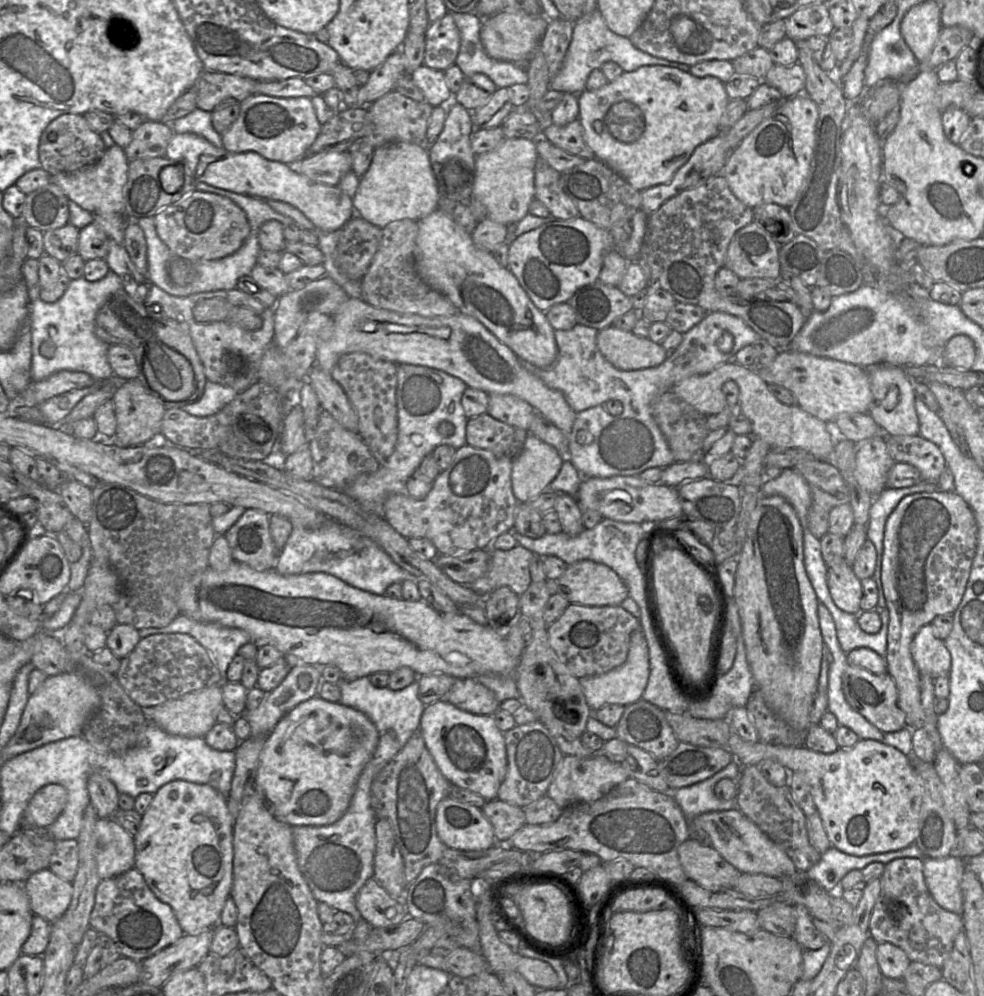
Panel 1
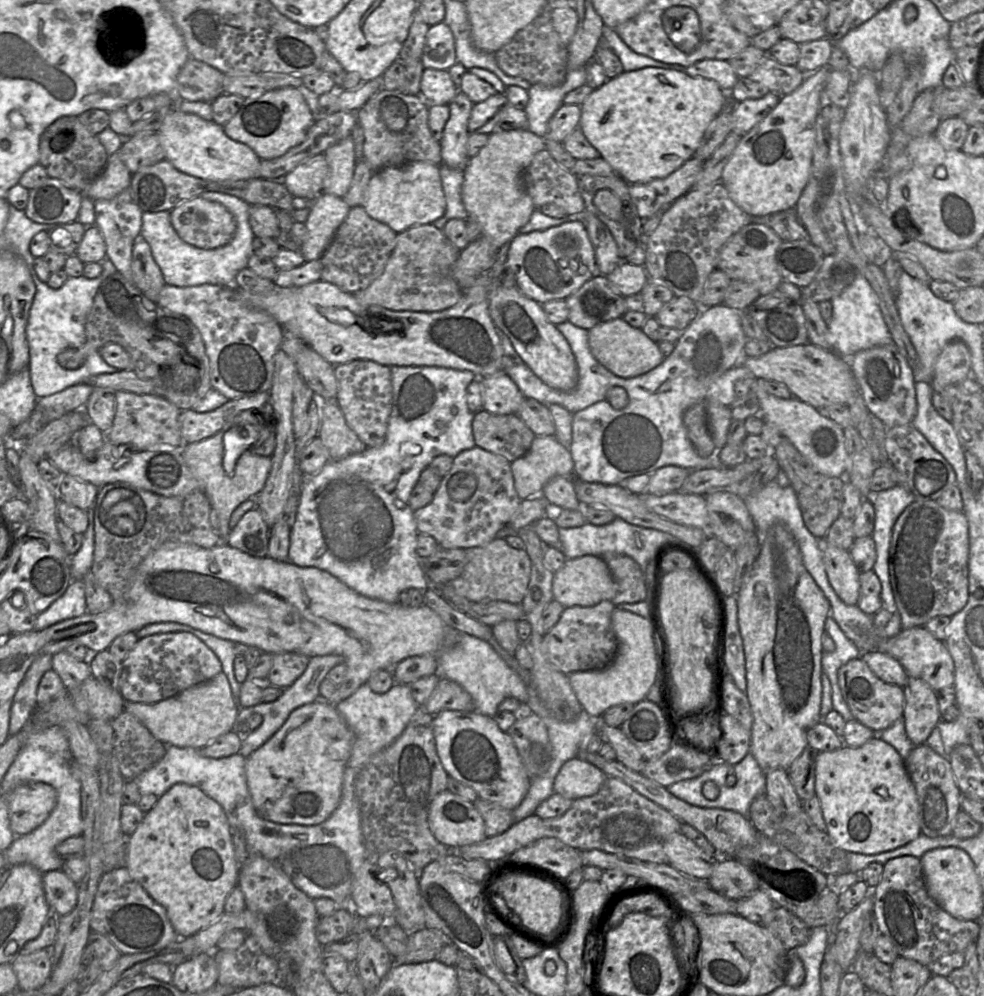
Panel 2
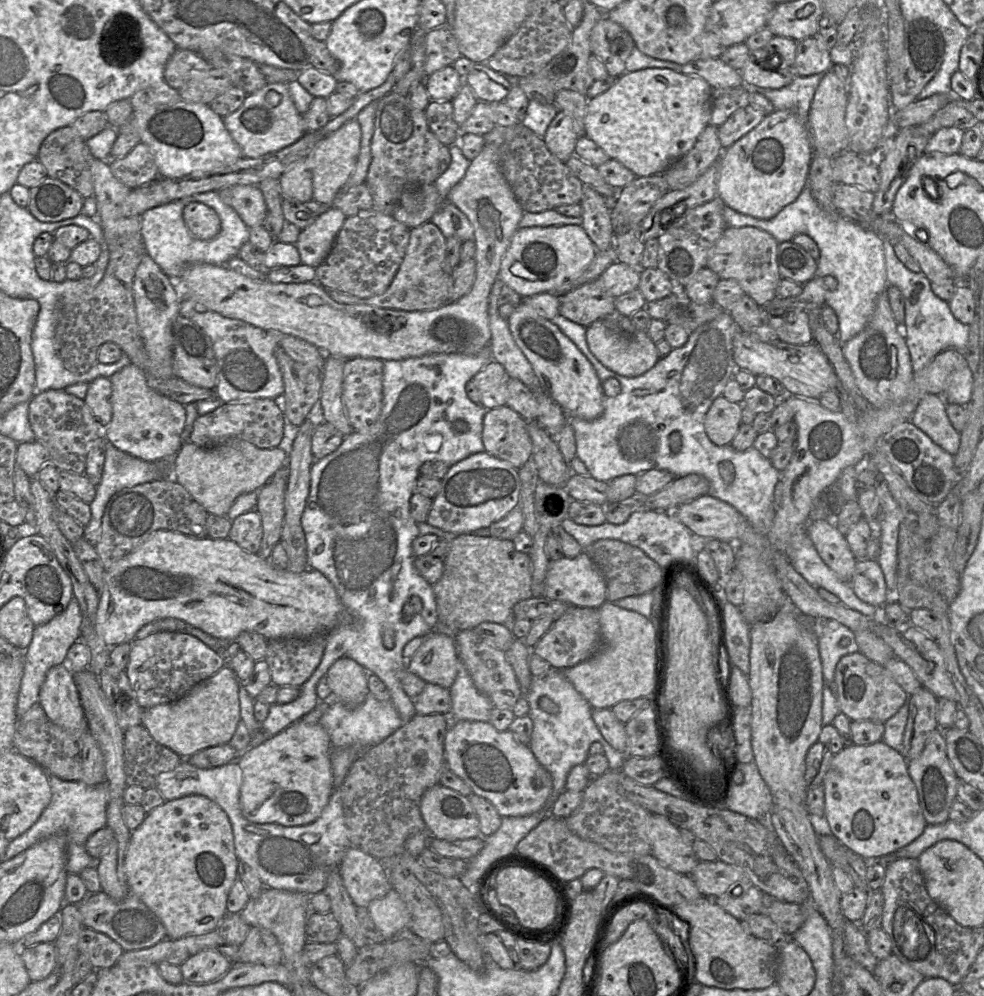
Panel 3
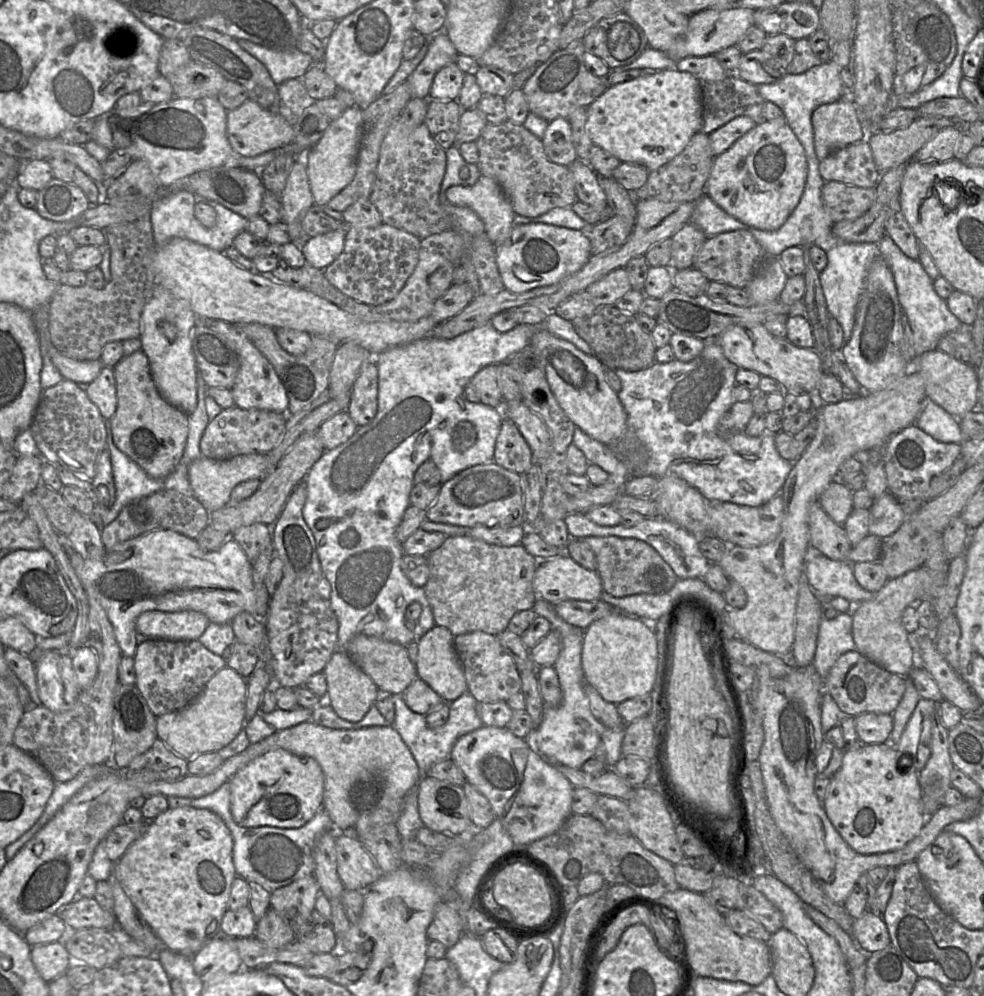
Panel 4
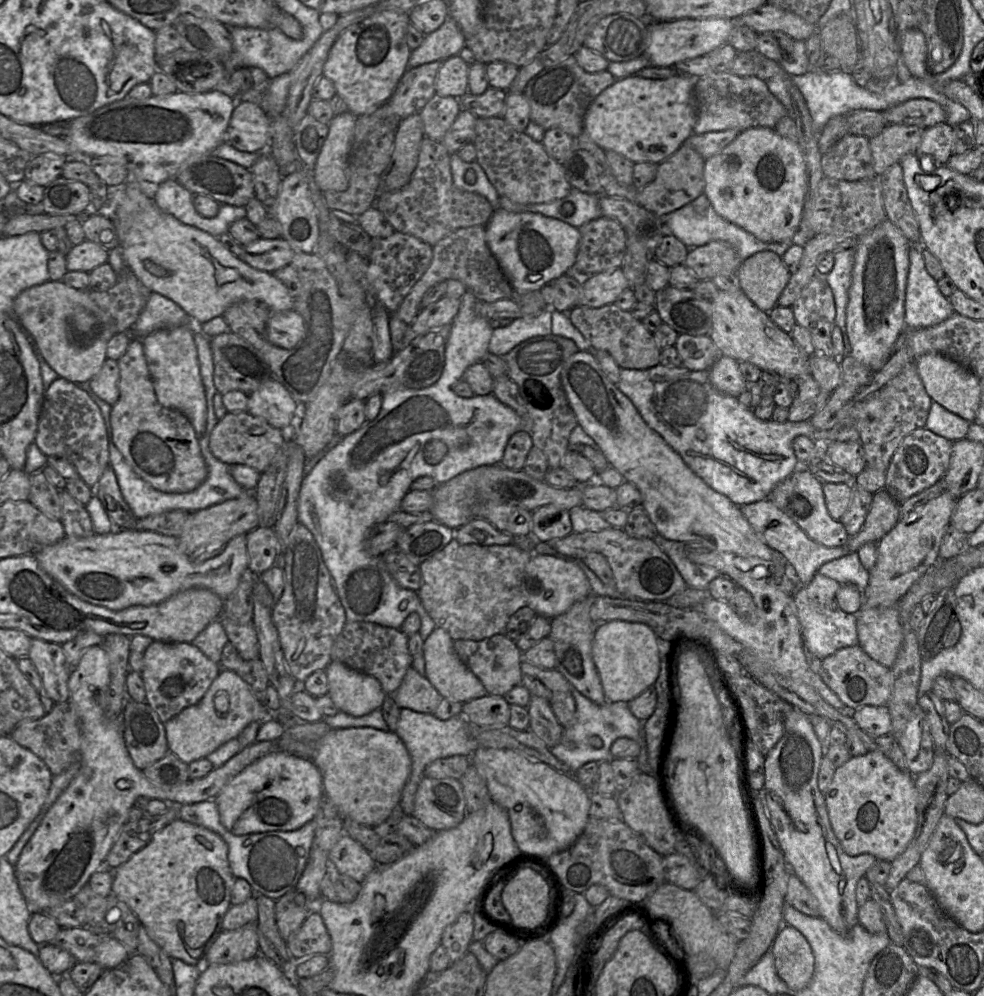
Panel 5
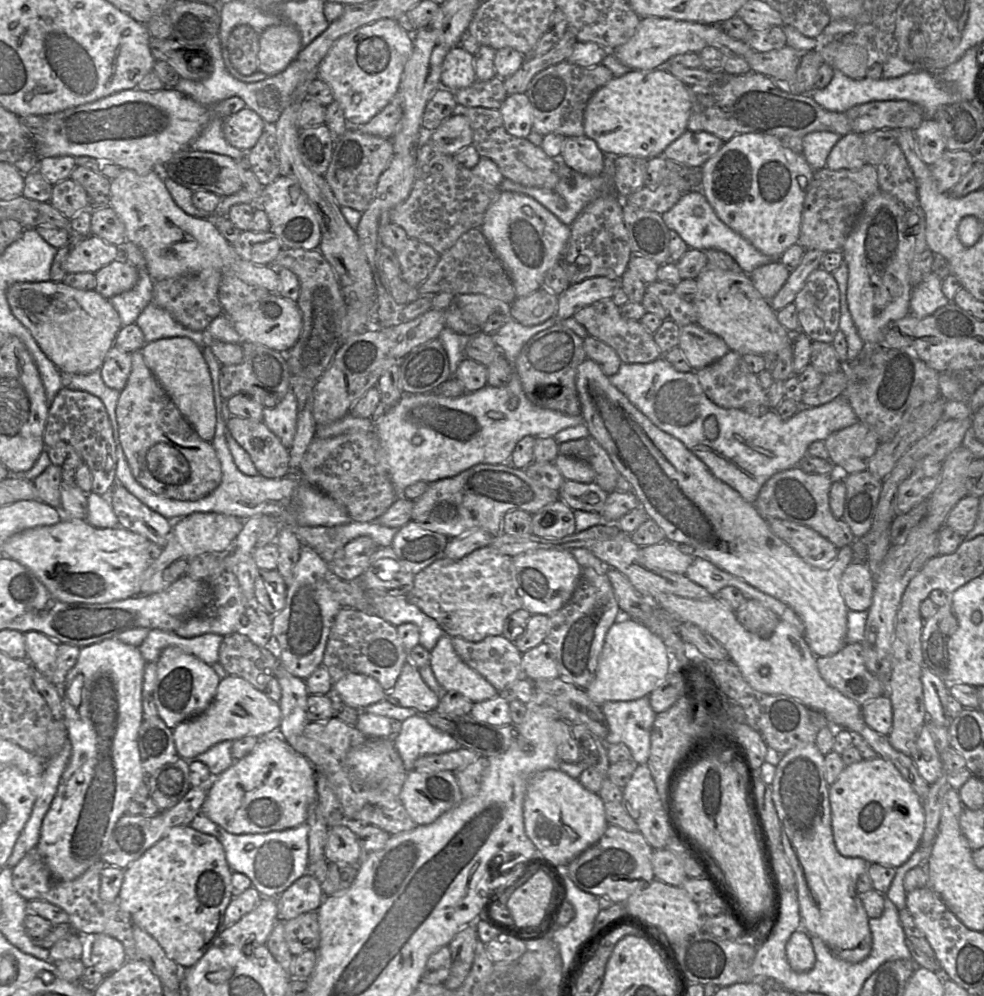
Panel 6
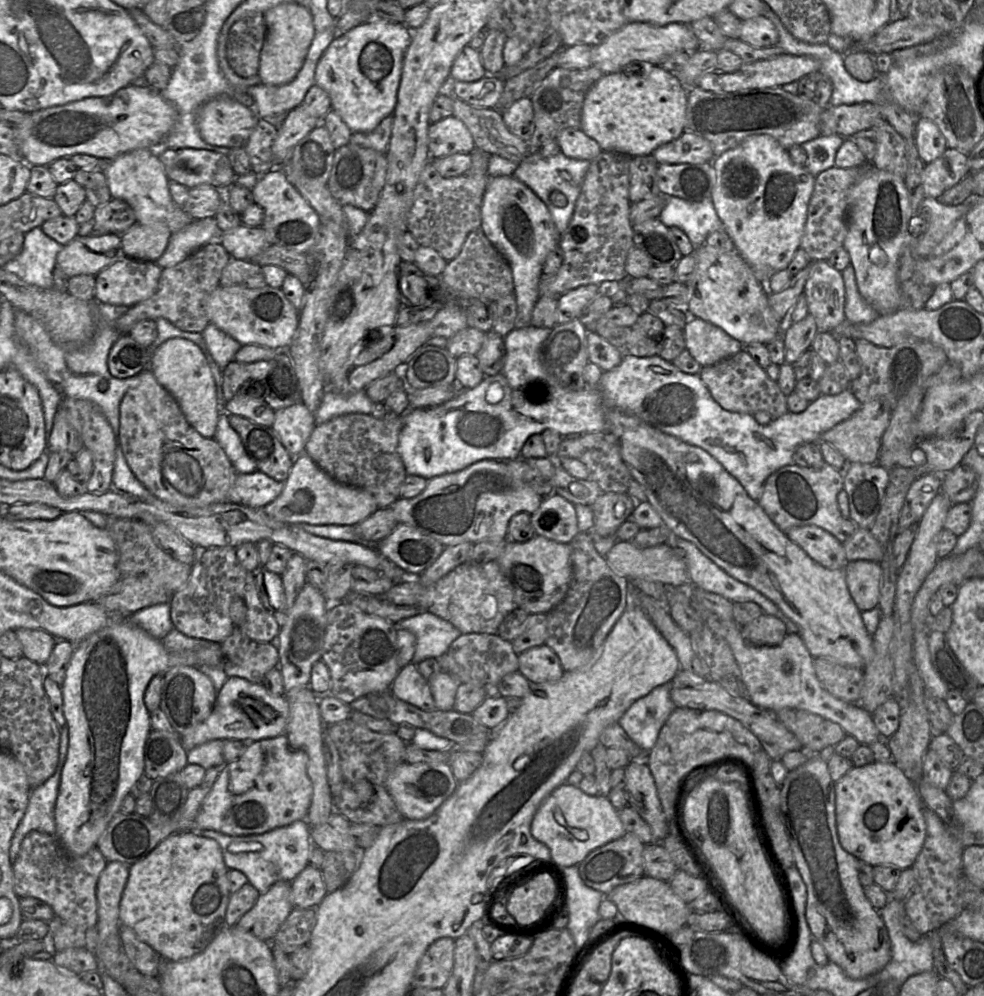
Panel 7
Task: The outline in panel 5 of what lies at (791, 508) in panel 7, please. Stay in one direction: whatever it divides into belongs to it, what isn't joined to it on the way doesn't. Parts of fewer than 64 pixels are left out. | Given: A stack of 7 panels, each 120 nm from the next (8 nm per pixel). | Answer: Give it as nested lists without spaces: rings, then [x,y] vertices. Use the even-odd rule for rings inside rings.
[[[799,467],[778,483],[766,499],[771,500],[787,514],[812,540],[827,547],[845,546],[850,536],[844,525],[830,516],[825,503],[823,484],[808,468]]]

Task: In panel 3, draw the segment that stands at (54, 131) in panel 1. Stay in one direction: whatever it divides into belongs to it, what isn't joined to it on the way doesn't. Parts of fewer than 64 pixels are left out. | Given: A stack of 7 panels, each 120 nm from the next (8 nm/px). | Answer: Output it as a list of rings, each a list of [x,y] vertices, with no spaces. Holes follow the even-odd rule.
[[[72,125],[51,132],[41,144],[37,159],[47,171],[48,177],[55,178],[76,190],[84,199],[94,195],[91,171],[93,155],[84,140]]]

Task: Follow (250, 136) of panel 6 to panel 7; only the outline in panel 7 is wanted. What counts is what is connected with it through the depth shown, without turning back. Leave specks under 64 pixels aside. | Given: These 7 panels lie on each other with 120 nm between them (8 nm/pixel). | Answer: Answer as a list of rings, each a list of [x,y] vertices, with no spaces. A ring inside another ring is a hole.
[[[218,96],[205,102],[197,113],[201,138],[213,146],[244,148],[258,124],[256,112],[231,96]]]

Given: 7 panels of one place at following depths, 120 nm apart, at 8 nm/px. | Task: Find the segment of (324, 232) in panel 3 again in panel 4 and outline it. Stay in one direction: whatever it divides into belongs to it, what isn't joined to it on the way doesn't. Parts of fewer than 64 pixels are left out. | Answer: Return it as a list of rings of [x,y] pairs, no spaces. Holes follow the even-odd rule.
[[[341,227],[325,234],[306,237],[300,243],[306,262],[318,269],[325,269],[343,251],[346,231],[346,227]]]

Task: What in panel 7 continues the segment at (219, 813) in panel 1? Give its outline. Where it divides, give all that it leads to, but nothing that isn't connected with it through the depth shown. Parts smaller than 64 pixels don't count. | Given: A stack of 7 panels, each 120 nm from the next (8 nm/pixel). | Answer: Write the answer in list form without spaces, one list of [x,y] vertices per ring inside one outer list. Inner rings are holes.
[[[192,831],[174,833],[162,840],[145,858],[129,867],[129,876],[119,905],[119,920],[122,925],[131,928],[138,939],[156,951],[163,961],[188,959],[202,952],[225,927],[230,895],[227,872],[217,841]]]

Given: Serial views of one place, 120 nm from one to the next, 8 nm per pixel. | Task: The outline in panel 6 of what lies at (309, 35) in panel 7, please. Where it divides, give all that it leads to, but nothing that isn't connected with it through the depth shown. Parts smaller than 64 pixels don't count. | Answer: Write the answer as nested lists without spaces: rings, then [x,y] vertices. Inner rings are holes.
[[[293,25],[270,26],[260,33],[258,70],[267,76],[276,75],[297,58],[301,49],[301,34]]]

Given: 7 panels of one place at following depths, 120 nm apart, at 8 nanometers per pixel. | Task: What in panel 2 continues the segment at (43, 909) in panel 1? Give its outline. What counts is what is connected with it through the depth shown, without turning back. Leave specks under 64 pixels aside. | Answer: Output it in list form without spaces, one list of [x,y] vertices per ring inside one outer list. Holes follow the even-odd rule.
[[[62,870],[43,873],[43,888],[51,912],[56,916],[70,913],[77,903],[77,887]]]

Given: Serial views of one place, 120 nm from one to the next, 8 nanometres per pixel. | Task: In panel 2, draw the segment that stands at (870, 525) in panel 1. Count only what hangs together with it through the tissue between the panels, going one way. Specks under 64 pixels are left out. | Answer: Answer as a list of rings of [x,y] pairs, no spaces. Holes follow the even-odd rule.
[[[897,485],[880,491],[872,497],[875,523],[871,536],[876,547],[876,561],[873,570],[881,583],[882,608],[891,613],[898,612],[888,569],[892,529],[900,514],[915,500],[916,497],[905,485]]]

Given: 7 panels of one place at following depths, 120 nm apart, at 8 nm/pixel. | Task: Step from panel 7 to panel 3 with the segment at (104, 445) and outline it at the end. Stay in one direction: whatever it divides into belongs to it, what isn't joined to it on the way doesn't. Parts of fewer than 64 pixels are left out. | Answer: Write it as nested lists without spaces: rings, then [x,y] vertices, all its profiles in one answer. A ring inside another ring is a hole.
[[[64,390],[35,393],[29,401],[28,418],[35,440],[49,453],[49,463],[59,470],[84,474],[90,443],[103,436],[103,429],[94,419],[85,401]]]

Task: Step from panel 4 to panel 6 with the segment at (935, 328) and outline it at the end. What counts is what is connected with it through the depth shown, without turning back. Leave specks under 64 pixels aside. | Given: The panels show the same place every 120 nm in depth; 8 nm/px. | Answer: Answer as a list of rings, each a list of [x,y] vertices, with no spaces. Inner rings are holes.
[[[931,272],[913,287],[910,298],[910,314],[923,318],[947,305],[950,300],[942,292],[941,284],[942,280]]]

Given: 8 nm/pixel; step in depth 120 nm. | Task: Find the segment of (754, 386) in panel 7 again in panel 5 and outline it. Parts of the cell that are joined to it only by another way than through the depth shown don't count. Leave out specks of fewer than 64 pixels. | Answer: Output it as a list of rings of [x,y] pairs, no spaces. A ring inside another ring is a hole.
[[[720,356],[709,369],[711,384],[721,393],[738,398],[749,385],[739,370],[739,362],[727,356]]]

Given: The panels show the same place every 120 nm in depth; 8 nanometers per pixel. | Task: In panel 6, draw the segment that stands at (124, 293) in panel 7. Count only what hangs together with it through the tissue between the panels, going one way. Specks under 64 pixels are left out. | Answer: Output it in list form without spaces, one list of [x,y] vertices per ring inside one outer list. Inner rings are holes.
[[[123,258],[104,266],[95,273],[95,291],[106,299],[129,291],[139,280],[139,270]]]

